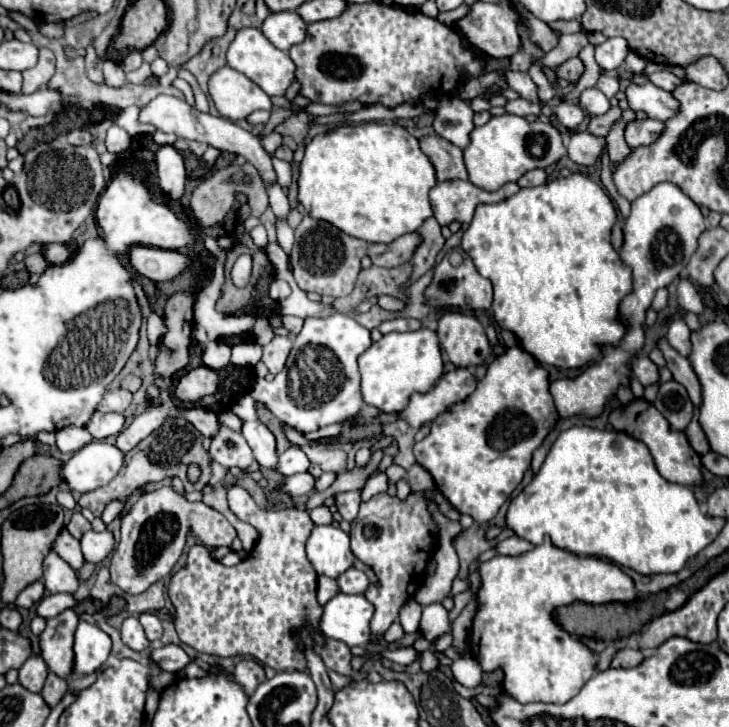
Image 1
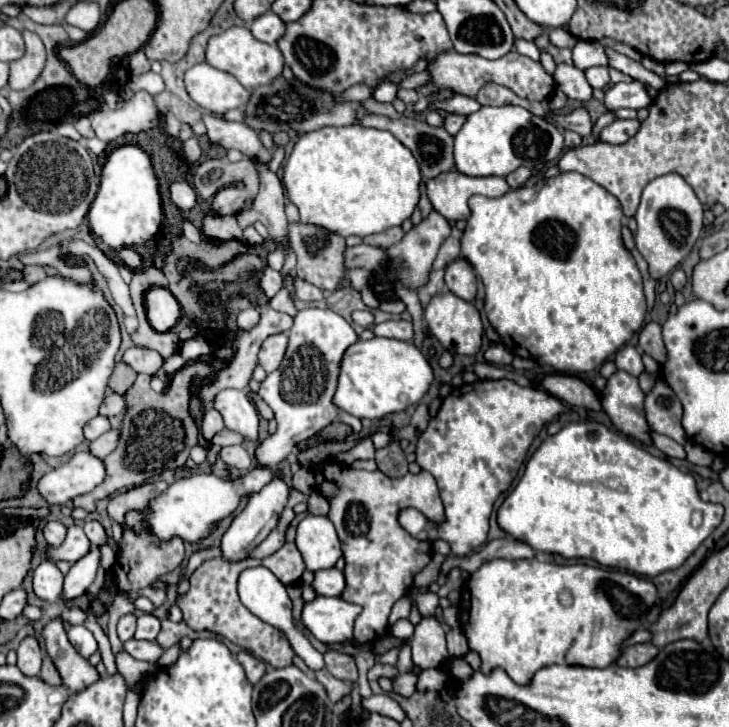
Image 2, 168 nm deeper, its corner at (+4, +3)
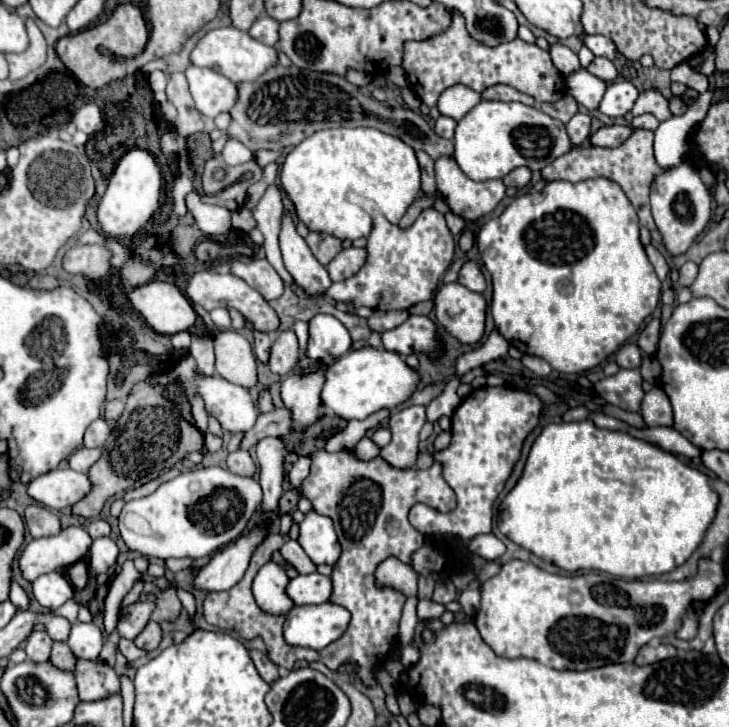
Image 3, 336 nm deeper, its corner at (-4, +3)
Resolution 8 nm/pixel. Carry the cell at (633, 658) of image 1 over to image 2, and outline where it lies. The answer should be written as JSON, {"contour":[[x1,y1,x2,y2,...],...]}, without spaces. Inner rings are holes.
{"contour":[[640,643,640,645,624,647,622,655,616,663,622,667,640,667,640,665,646,665,648,661,652,661,656,655,658,655,658,647,654,647,652,643]]}

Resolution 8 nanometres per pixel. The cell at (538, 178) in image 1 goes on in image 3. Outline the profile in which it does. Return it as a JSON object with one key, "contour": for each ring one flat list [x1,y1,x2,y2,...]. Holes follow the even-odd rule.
{"contour":[[518,167,518,169,514,169,512,173,508,173,504,177,504,183,506,183,506,187,522,189,530,181,530,177,532,177,532,171,528,167]]}

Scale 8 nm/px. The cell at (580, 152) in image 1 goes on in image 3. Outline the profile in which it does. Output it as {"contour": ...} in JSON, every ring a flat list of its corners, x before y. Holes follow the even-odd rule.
{"contour":[[576,113,568,123,566,123,568,137,574,147,582,145,590,137,590,115,586,113]]}

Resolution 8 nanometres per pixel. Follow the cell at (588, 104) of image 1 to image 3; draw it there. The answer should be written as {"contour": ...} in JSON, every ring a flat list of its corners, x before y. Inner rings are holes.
{"contour":[[558,43,552,45,550,57,552,57,556,69,558,69,564,77,568,77,568,75,572,75,572,73,576,73,576,71,582,69,582,65,580,65,580,61,578,61,578,55,572,53,572,51,570,51,568,47,564,47,564,45,558,45]]}

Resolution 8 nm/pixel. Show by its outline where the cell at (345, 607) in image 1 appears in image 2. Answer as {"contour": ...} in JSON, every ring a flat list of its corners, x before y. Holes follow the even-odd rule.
{"contour":[[314,597,304,603,300,623,322,643,344,643,352,639,354,619,362,607,344,601,342,597]]}

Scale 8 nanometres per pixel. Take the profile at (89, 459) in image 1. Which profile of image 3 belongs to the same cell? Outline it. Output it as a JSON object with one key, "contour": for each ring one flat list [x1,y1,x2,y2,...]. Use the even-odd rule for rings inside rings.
{"contour":[[72,469,48,471,28,485,28,495,50,509,64,509,78,503,92,489,88,473,78,473]]}

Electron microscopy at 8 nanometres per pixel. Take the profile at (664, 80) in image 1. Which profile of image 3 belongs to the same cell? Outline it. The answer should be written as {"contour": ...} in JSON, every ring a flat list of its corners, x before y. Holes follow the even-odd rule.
{"contour":[[588,35,588,37,584,39,584,43,586,43,586,47,588,47,594,55,606,57,606,59,610,59,610,61,614,61,614,57,618,55,618,49,616,49,614,41,608,39,608,37,604,37,604,35]]}

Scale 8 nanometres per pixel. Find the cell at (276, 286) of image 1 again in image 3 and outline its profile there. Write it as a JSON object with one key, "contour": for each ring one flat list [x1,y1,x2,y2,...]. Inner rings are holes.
{"contour":[[254,259,252,263,232,263,232,275,244,279,252,289,256,289,262,297,280,297,284,293,284,281,276,273,276,269,266,259]]}

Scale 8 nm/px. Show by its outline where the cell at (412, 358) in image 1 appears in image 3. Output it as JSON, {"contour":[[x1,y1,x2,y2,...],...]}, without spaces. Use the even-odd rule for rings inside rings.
{"contour":[[364,345,362,349,348,351,348,355,342,355,340,359,336,359,336,363,332,363,332,367,328,367,328,379,324,383,322,399,324,407,332,409,346,421,366,419,380,409,394,409,406,403,418,389,420,379,422,377,418,369,412,369,400,353]]}

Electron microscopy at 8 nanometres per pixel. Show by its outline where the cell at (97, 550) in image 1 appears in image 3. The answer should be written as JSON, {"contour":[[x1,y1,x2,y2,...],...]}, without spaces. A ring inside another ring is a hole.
{"contour":[[82,525,62,529,60,535,34,539,20,557,22,575,34,581,42,573,64,571,76,561,84,559,90,551,92,537]]}

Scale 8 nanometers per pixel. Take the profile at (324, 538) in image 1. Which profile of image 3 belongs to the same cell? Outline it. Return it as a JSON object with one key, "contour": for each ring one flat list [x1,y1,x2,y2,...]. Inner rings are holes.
{"contour":[[316,511,306,513,300,523,298,543,314,565,334,565,342,553,332,519,318,515]]}

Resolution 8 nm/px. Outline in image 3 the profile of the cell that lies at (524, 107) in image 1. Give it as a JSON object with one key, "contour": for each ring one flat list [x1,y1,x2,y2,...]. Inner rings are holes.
{"contour":[[492,85,488,89,482,91,482,99,488,99,488,101,520,101,524,105,536,105,536,101,530,97,530,95,524,95,520,91,516,91,514,87,508,87,508,85]]}

